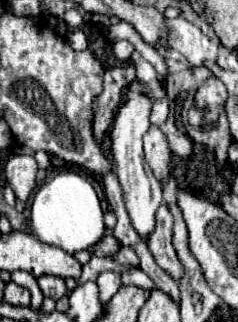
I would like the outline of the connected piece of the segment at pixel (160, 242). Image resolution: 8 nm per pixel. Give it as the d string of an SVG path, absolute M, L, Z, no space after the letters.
M160 205L160 209L156 211L156 231L148 235L146 245L154 255L156 263L178 281L182 275L182 265L172 247L172 215L166 209L166 205Z

